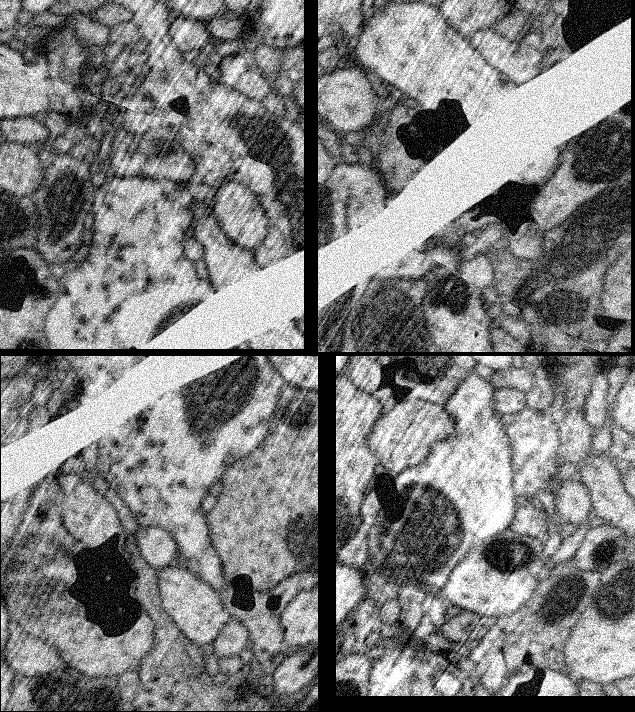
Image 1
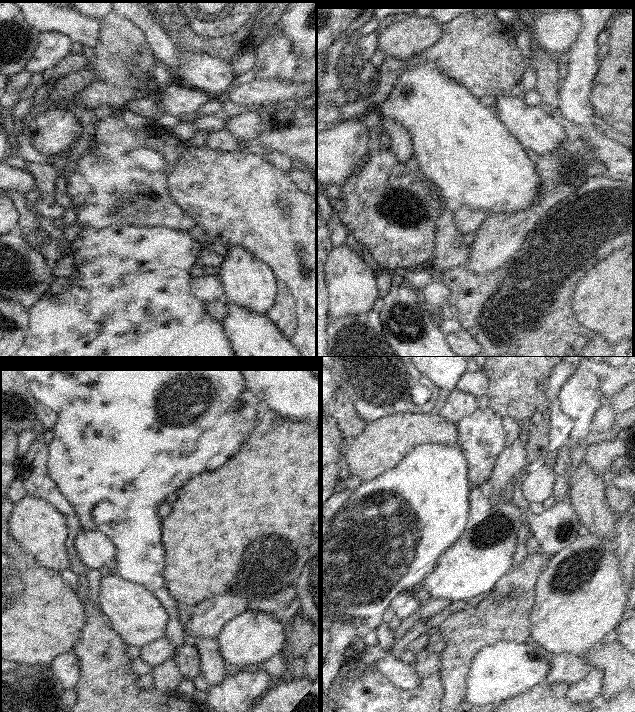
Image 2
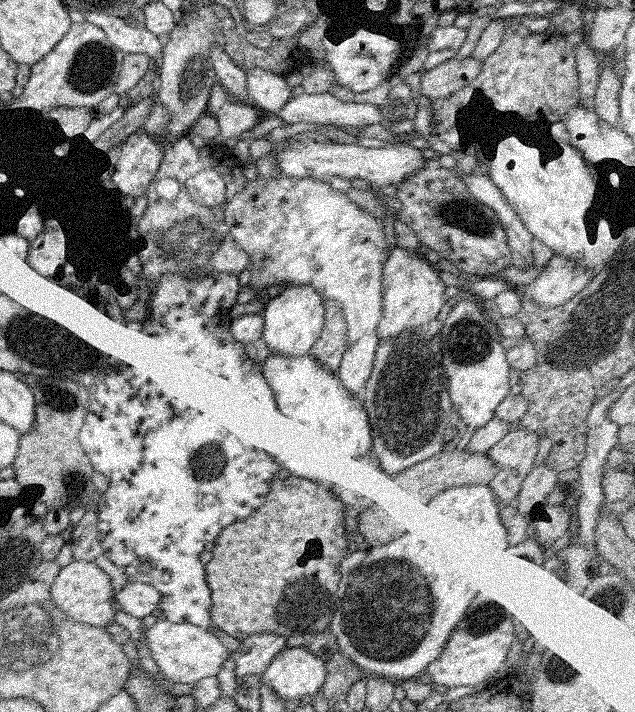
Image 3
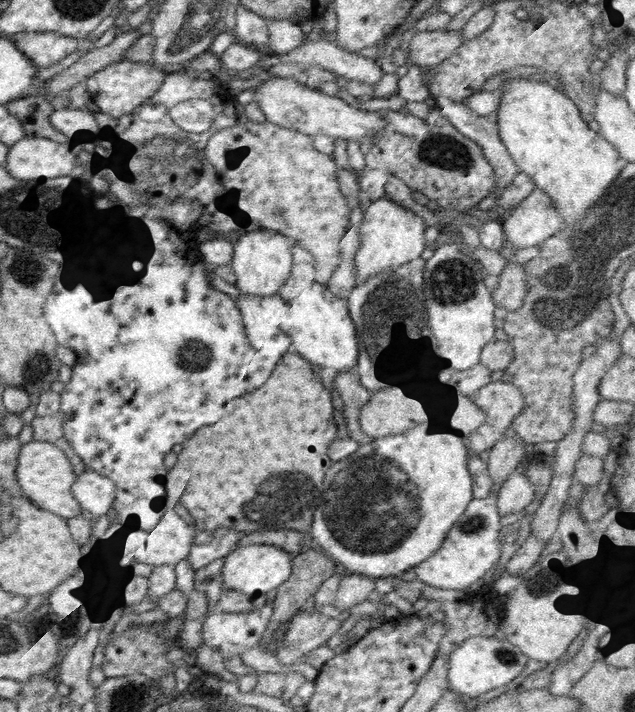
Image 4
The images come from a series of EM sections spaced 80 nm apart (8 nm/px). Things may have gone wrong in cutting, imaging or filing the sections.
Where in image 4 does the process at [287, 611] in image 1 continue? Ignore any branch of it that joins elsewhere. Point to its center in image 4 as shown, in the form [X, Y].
[259, 569]

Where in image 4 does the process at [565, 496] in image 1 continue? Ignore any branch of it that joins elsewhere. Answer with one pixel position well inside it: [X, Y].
[515, 494]

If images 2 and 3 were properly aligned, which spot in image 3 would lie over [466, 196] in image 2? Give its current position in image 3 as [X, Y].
[539, 225]

